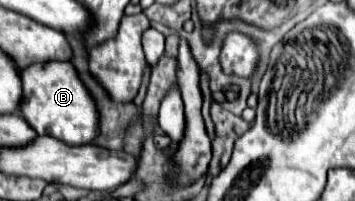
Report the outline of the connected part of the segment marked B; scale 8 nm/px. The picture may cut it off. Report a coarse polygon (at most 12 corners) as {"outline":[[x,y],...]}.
{"outline":[[69,61],[21,71],[21,115],[69,145],[101,133]]}

